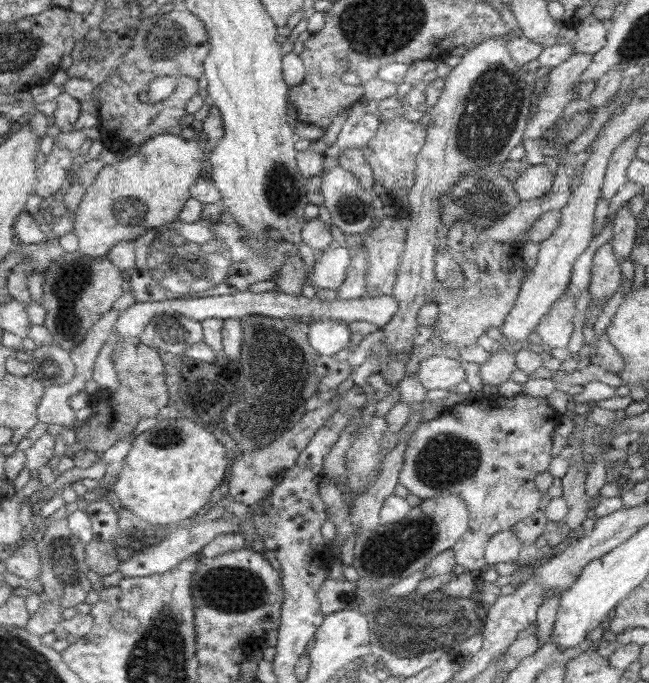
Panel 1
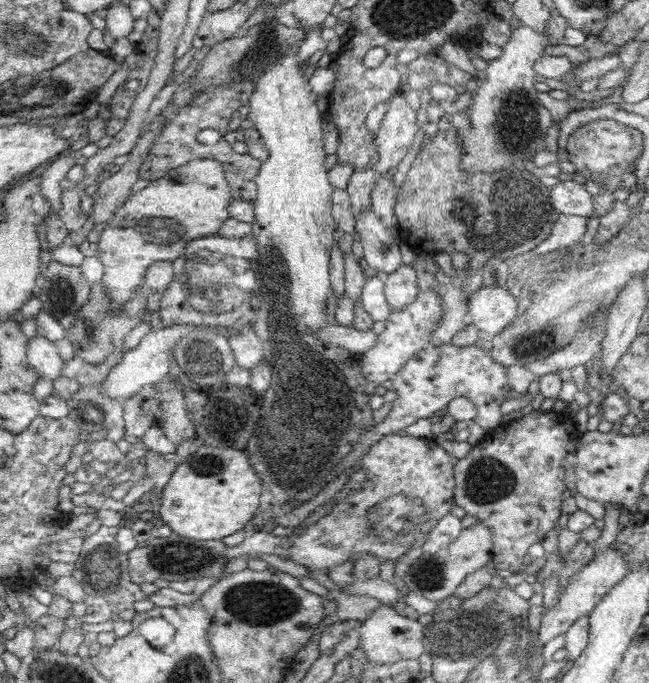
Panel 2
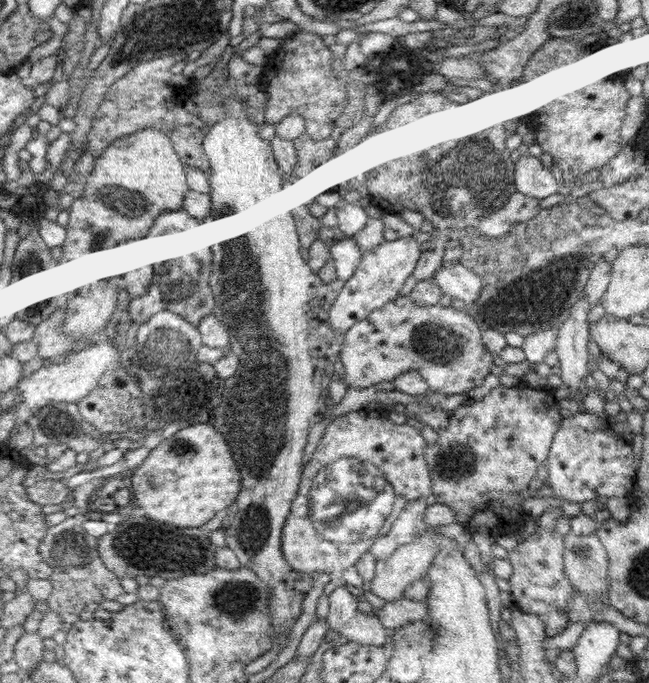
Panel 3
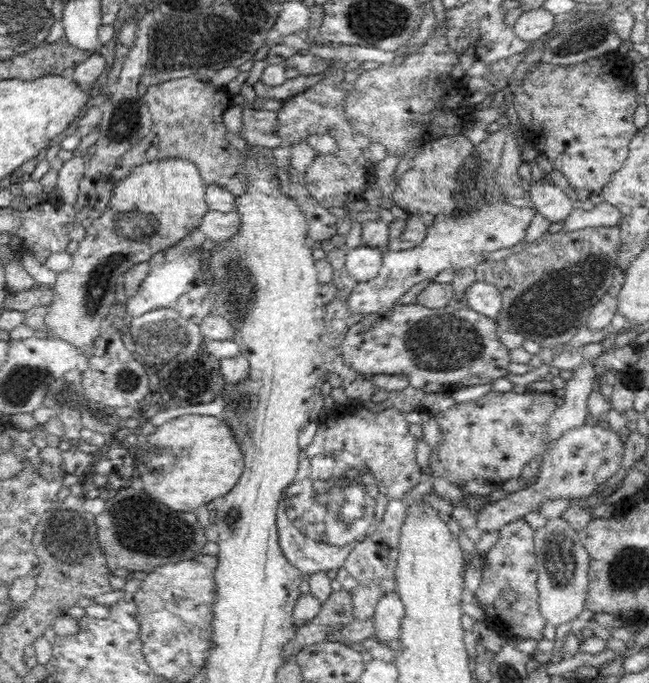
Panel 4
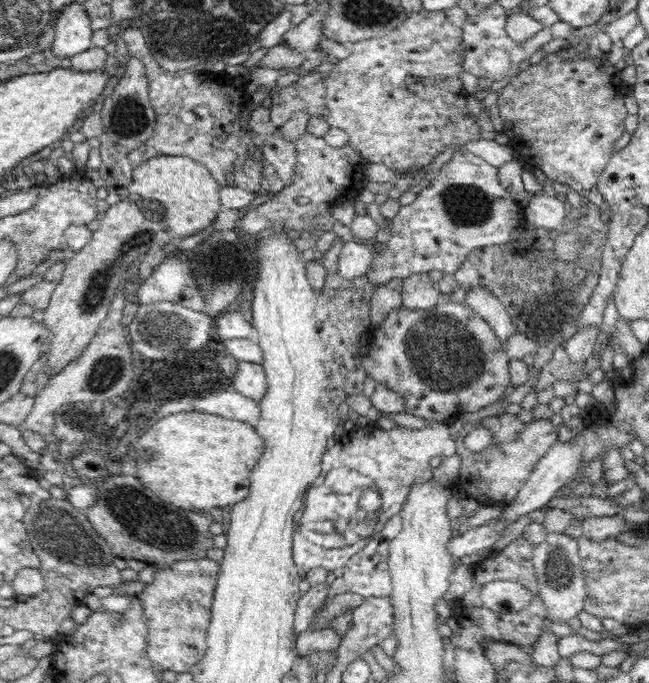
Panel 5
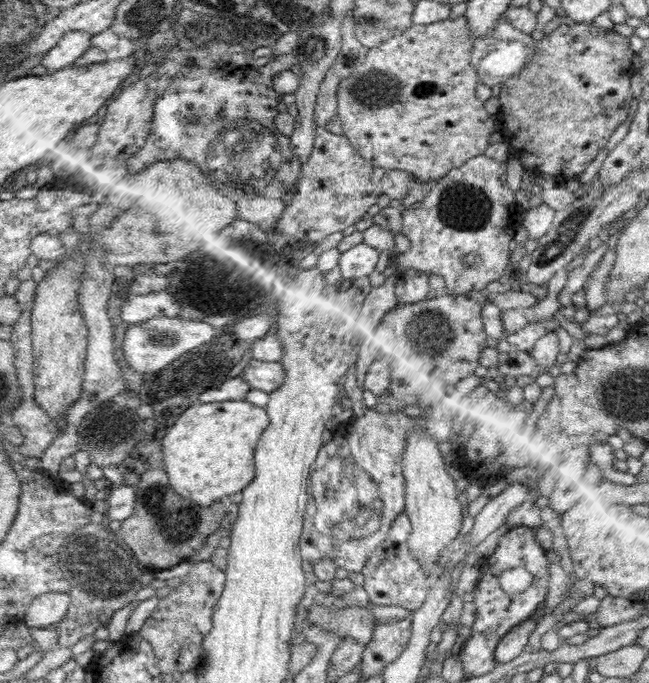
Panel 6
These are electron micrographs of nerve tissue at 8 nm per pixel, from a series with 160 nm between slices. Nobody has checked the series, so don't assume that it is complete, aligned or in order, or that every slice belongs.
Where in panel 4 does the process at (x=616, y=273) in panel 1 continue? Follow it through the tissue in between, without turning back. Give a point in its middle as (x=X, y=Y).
(x=572, y=415)

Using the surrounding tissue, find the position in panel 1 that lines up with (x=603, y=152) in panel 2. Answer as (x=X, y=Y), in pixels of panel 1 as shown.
(x=573, y=134)

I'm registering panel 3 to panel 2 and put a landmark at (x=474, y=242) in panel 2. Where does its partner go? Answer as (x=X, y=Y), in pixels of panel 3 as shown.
(x=437, y=207)

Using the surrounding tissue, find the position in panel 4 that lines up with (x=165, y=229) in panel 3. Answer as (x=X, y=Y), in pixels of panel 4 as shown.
(x=170, y=249)

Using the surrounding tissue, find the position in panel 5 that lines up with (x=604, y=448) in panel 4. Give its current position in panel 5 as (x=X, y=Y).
(x=610, y=474)

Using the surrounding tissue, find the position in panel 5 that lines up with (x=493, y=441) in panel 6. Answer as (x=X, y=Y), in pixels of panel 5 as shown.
(x=493, y=461)

